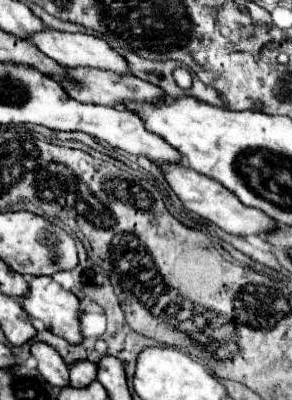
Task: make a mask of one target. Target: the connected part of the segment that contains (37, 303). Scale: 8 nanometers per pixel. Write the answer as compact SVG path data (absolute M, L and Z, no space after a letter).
M34 277L30 291L20 299L32 319L42 321L54 335L78 345L80 331L80 299L62 289L52 277Z

